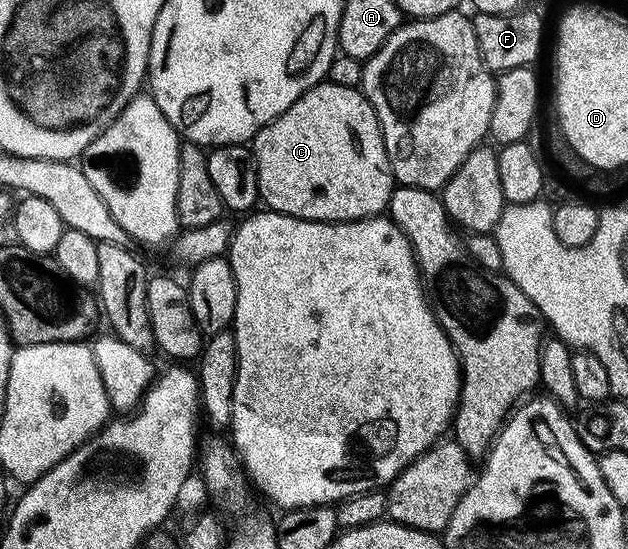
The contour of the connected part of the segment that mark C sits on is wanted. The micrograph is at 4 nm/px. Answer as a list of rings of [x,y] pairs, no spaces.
[[[322,81],[251,140],[260,202],[270,211],[316,223],[372,219],[388,208],[395,180],[381,126],[360,90]]]

